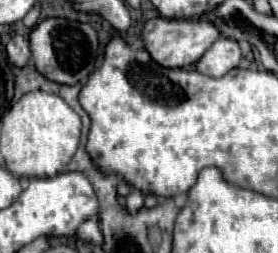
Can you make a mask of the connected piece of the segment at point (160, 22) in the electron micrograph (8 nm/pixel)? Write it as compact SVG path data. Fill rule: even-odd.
M150 19L144 25L142 39L146 43L146 49L150 51L152 59L160 63L162 67L186 67L196 63L206 49L218 41L222 35L218 33L218 27L210 23L208 19Z

